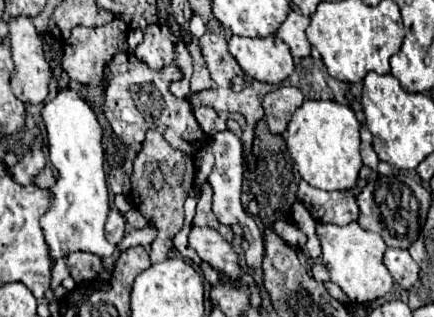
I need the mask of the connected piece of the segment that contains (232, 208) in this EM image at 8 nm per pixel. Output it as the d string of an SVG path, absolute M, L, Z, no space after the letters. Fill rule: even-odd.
M221 131L213 137L211 141L213 155L215 155L215 167L209 175L209 184L213 187L213 213L221 221L221 224L232 226L241 225L244 231L244 239L249 243L249 248L245 251L245 261L251 269L262 266L264 256L264 238L261 229L253 217L247 214L242 203L242 183L243 183L243 145L241 139L231 133L231 131Z

